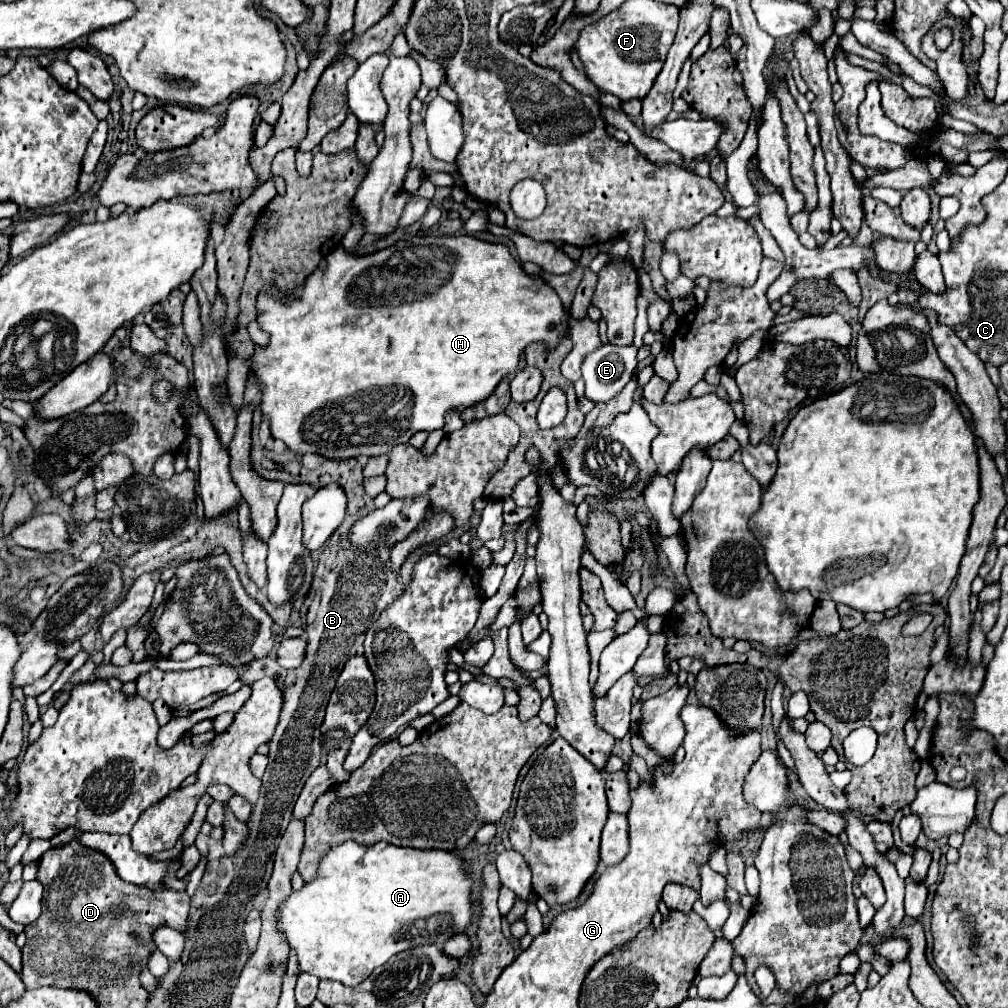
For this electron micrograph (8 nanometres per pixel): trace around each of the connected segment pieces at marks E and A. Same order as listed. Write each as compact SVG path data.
M612 343L588 353L582 363L586 397L594 403L608 403L616 397L638 365L636 353L638 349L634 345L616 347Z
M346 841L342 845L332 847L322 861L318 863L316 869L316 877L312 881L308 881L300 891L292 891L278 907L278 921L280 921L280 931L286 937L286 943L290 949L296 951L298 957L298 967L300 973L312 973L318 979L332 979L332 981L340 981L348 987L356 987L360 985L376 967L384 965L392 955L418 947L418 945L440 945L444 943L444 939L450 939L456 933L462 933L468 923L470 923L470 913L472 913L472 897L470 897L470 877L464 873L460 859L450 853L450 851L420 851L420 849L406 849L406 847L396 847L396 845L388 845L384 841L374 843L374 845L358 845L356 841Z

